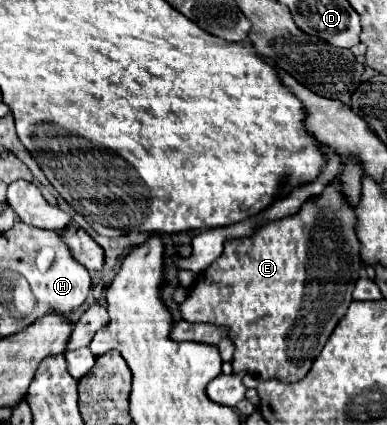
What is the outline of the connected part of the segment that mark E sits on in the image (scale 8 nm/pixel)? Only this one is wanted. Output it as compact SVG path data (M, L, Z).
M327 186L315 202L305 202L295 216L269 222L257 228L251 238L225 242L225 254L195 278L179 312L185 322L207 322L227 330L229 340L235 344L231 362L233 374L247 374L245 378L255 382L271 378L279 382L299 382L353 302L351 292L359 270L361 258L355 236L355 210L345 206L345 198L341 198L337 186Z

